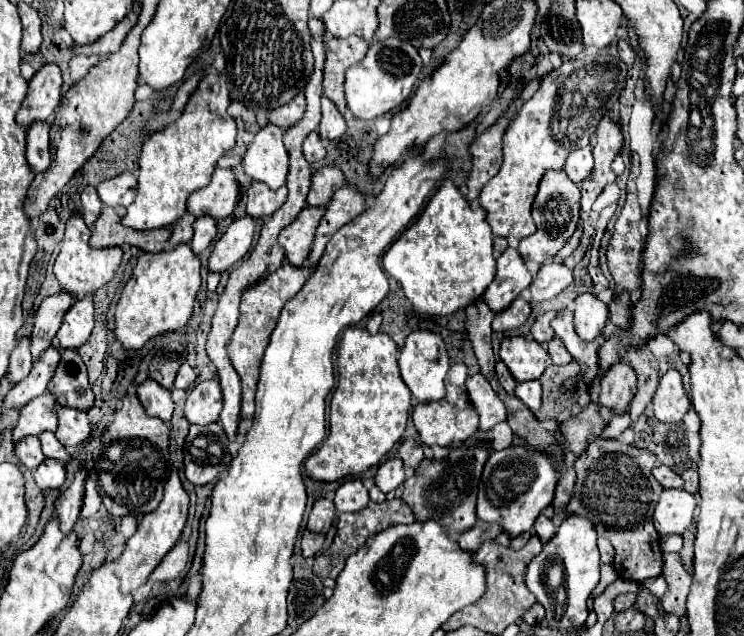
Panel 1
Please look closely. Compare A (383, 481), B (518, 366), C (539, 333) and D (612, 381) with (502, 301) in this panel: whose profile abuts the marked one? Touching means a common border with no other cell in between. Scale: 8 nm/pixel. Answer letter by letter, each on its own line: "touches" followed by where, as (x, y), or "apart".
A: apart
B: apart
C: apart
D: apart

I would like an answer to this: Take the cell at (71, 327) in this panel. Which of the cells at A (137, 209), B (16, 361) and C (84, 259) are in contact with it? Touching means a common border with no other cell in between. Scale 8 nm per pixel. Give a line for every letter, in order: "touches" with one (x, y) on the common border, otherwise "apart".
A: apart
B: apart
C: touches (83, 297)

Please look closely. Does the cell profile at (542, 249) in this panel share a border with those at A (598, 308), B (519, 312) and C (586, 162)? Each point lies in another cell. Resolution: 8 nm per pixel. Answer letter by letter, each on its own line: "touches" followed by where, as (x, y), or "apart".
A: apart
B: apart
C: touches (569, 178)

